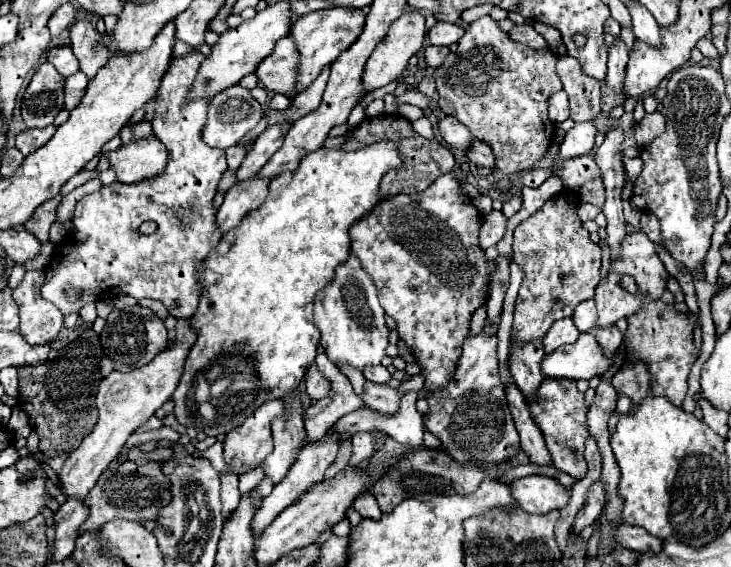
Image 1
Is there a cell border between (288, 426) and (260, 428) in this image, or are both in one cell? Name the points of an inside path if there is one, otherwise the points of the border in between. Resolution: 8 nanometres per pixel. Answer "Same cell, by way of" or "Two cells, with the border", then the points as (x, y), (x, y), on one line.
Two cells, with the border (258, 465), (259, 463), (262, 463), (272, 453), (272, 420), (277, 417), (285, 416), (285, 411), (287, 410), (287, 407), (285, 407), (285, 402)

